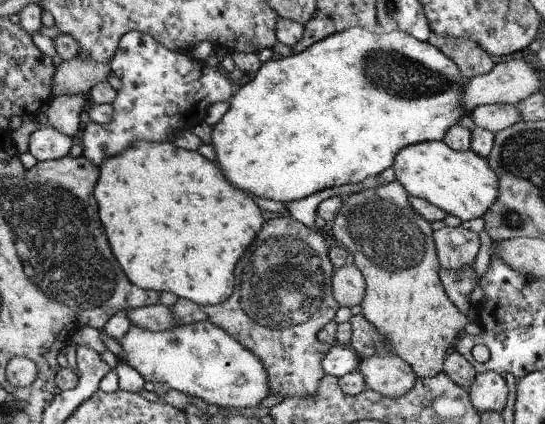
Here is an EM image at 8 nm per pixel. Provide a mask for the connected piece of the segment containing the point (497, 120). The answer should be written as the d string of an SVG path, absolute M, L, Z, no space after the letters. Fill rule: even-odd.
M513 104L478 105L469 115L476 127L489 130L494 134L521 120L520 111Z

